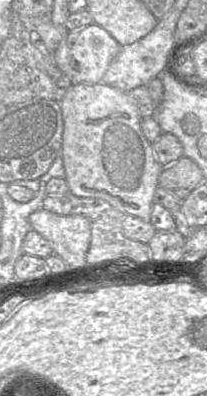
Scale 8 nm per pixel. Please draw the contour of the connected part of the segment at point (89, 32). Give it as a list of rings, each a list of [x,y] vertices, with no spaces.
[[[92,23],[68,32],[55,51],[55,63],[73,83],[97,84],[117,56],[121,45],[98,24]]]

